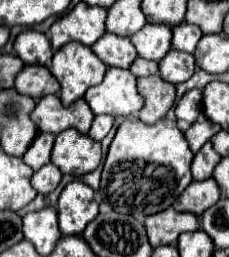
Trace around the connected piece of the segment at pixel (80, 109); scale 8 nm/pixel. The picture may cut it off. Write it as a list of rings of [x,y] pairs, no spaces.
[[[47,95],[47,97],[41,97],[39,103],[35,105],[31,113],[31,121],[37,125],[39,131],[49,131],[57,135],[73,127],[85,135],[91,127],[93,113],[85,99],[79,99],[73,105],[63,107],[57,95]]]

